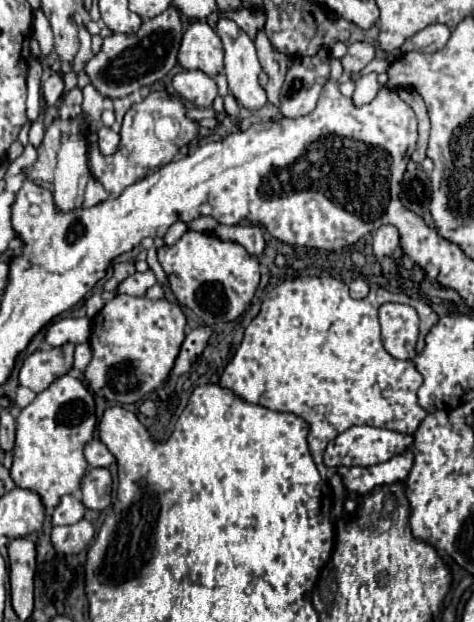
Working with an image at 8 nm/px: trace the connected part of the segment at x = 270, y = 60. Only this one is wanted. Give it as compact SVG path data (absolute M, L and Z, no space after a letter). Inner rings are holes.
M258 29L256 37L254 37L254 43L256 43L260 65L268 75L268 85L264 87L266 95L268 95L268 101L274 103L274 105L280 105L278 103L278 93L280 93L280 87L282 87L284 75L286 75L288 67L292 65L292 59L286 53L280 53L272 47L264 29Z

